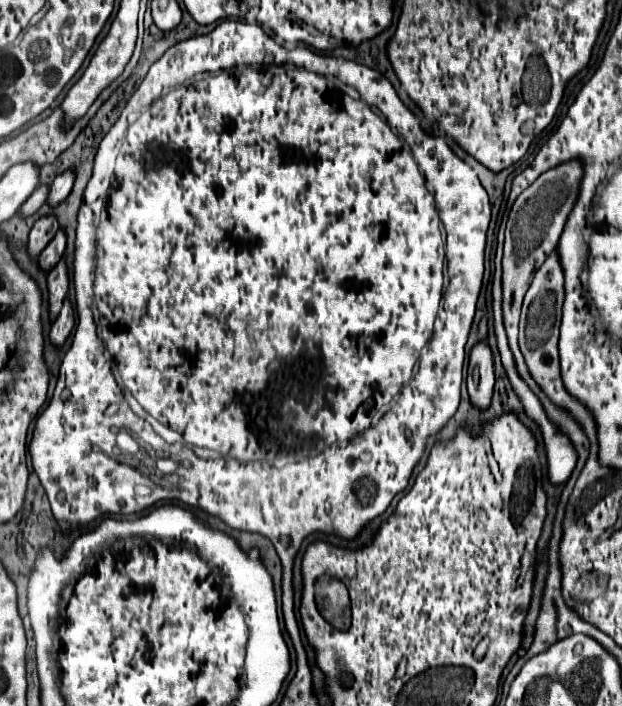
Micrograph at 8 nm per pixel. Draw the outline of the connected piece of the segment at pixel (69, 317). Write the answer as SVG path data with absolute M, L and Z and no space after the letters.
M66 298L66 300L64 300L64 306L62 306L62 310L60 310L60 314L56 316L56 320L54 320L54 324L52 324L50 340L52 340L54 344L62 346L64 340L68 338L72 326L74 326L74 306L72 306L70 298Z

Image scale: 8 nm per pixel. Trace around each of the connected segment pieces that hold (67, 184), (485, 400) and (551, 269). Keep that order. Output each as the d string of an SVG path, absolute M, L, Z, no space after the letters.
M64 170L62 174L58 174L50 186L50 196L48 196L48 204L50 206L56 206L60 204L72 190L74 186L74 174L72 170Z
M486 340L476 342L470 350L466 384L472 404L478 408L488 408L494 388L494 356Z
M554 250L546 262L536 270L534 280L524 296L522 316L520 316L520 350L526 358L526 364L534 376L534 380L542 386L542 390L562 408L566 408L574 418L584 426L586 434L596 434L596 420L592 410L582 404L578 398L572 398L568 390L564 390L562 374L560 374L560 356L558 356L558 334L560 334L560 318L564 306L564 270L558 258L558 250Z

